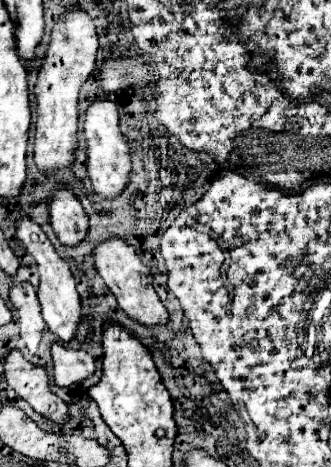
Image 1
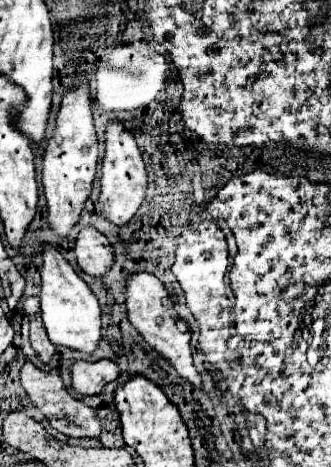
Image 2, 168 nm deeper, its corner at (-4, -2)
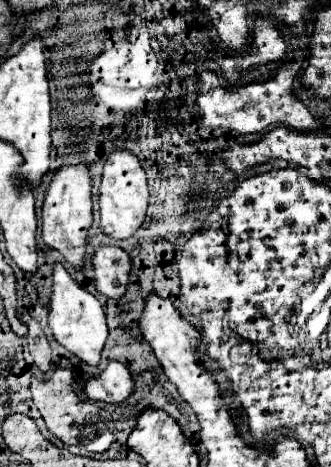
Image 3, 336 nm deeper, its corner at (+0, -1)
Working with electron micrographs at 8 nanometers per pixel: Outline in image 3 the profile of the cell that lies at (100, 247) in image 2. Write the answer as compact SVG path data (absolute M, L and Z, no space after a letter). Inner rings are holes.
M102 245L94 251L94 285L106 297L122 297L126 293L130 257L120 247Z

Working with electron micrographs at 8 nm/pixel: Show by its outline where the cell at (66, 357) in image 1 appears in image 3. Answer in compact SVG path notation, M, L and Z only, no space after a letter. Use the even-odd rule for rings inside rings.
M112 361L106 369L84 381L82 391L92 401L106 401L106 403L122 403L134 389L134 381L126 365Z

